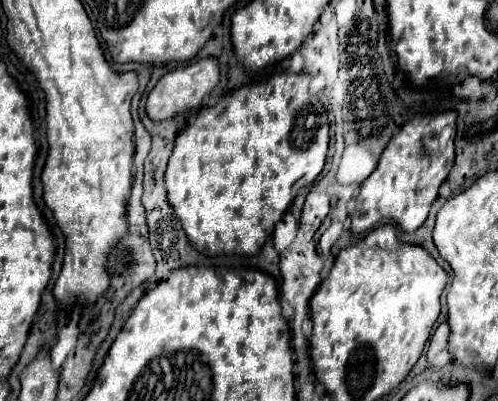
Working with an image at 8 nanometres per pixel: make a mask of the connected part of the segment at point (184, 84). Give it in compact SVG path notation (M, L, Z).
M202 59L194 65L178 67L156 83L156 87L152 89L152 93L148 95L148 101L146 101L146 115L152 121L164 121L164 119L172 119L192 107L198 107L200 101L204 99L204 95L208 95L218 85L218 79L220 79L220 69L218 69L216 59Z

